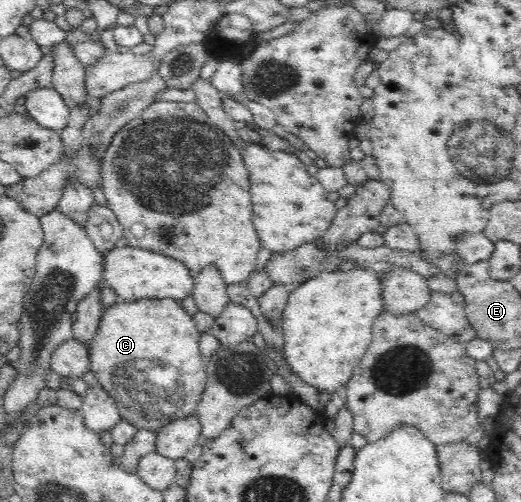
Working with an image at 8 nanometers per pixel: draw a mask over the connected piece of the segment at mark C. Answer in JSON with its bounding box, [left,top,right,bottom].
[88,298,206,432]

